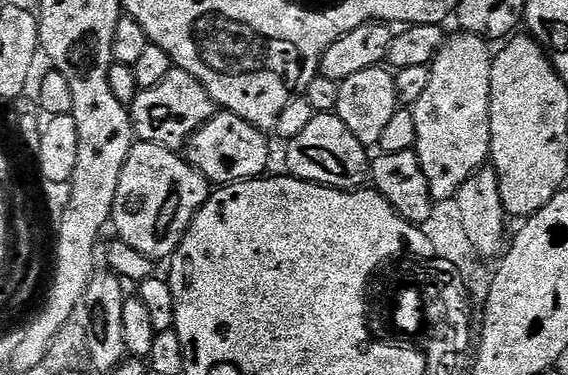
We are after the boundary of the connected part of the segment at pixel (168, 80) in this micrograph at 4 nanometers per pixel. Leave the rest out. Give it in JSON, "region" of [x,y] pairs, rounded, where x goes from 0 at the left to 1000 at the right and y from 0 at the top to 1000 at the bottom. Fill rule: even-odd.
{"region":[[[305,181],[298,203],[283,213],[283,224],[261,240],[246,240],[243,256],[231,269],[227,301],[243,376],[315,405],[327,392],[340,352],[347,352],[382,301],[382,285],[368,245],[361,245],[357,227],[333,203],[333,192]]]}

